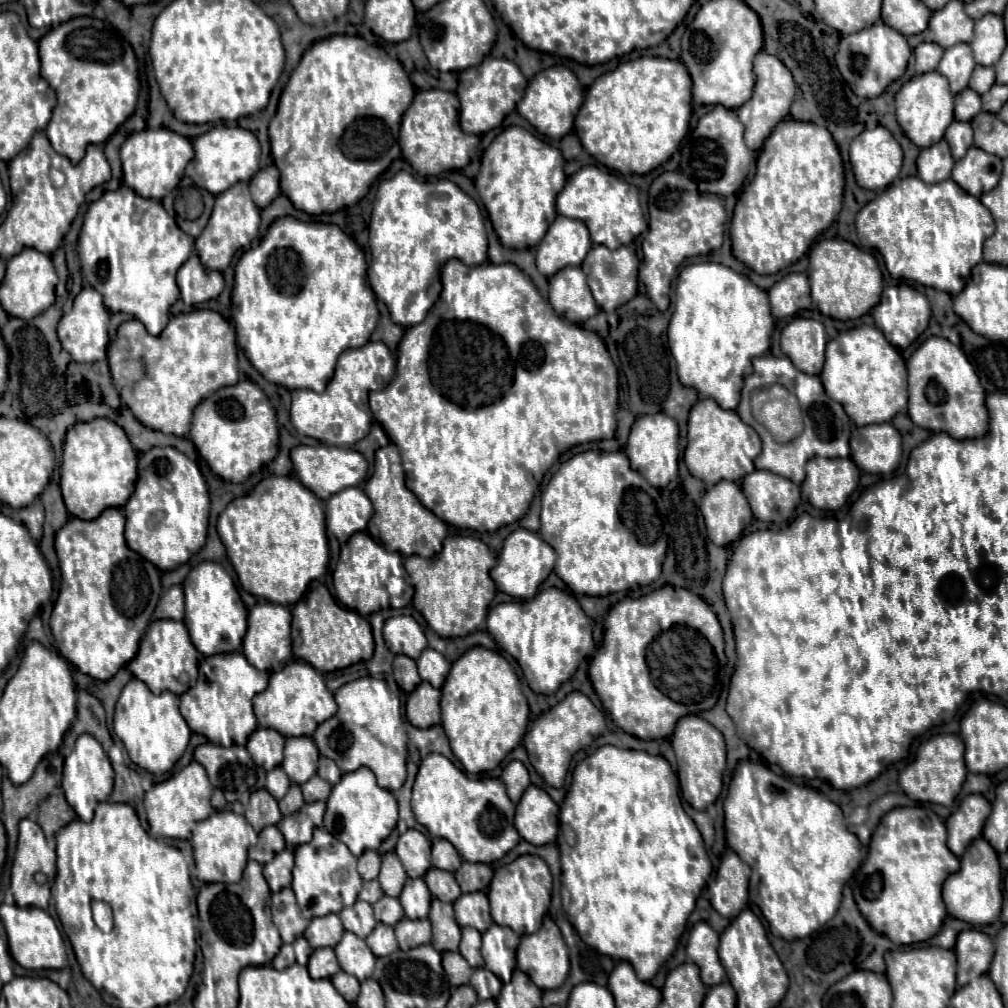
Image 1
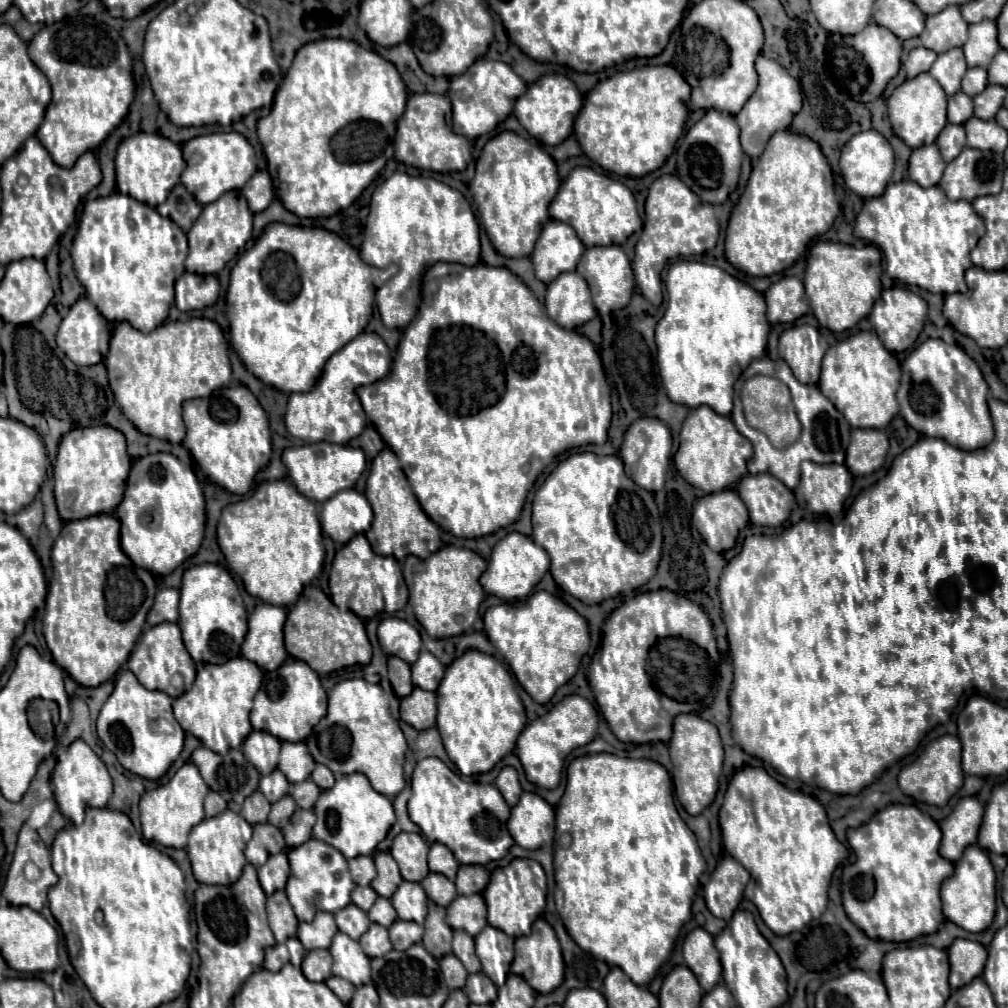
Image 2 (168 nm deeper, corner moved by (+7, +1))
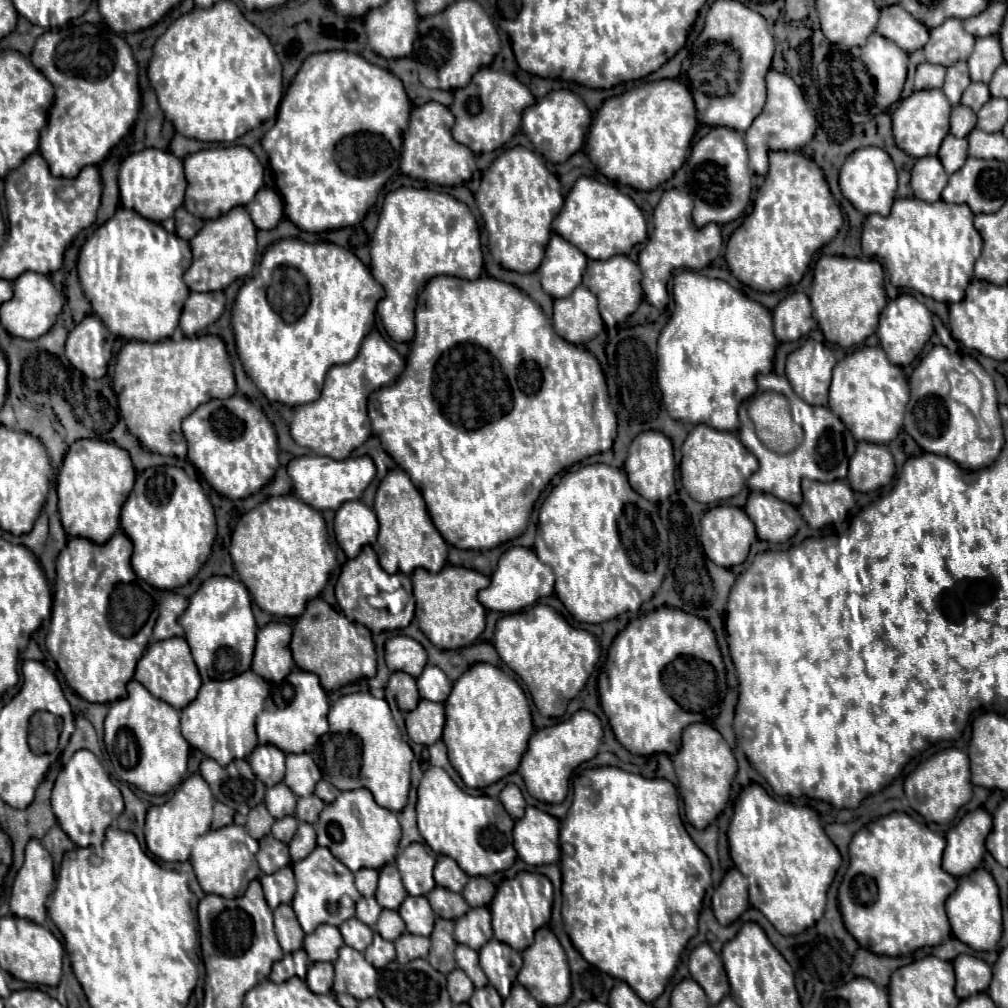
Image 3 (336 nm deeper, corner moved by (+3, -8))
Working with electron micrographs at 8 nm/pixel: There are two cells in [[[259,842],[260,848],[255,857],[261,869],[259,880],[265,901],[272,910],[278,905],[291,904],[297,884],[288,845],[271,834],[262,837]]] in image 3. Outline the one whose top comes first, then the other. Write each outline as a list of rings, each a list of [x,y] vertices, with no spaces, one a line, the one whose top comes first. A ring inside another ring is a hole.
[[[271,834],[259,839],[259,851],[256,853],[261,874],[276,873],[283,867],[291,865],[289,847],[286,843],[278,841]]]
[[[291,865],[283,867],[276,873],[261,874],[259,880],[264,891],[265,901],[272,910],[278,905],[291,904],[297,888]]]

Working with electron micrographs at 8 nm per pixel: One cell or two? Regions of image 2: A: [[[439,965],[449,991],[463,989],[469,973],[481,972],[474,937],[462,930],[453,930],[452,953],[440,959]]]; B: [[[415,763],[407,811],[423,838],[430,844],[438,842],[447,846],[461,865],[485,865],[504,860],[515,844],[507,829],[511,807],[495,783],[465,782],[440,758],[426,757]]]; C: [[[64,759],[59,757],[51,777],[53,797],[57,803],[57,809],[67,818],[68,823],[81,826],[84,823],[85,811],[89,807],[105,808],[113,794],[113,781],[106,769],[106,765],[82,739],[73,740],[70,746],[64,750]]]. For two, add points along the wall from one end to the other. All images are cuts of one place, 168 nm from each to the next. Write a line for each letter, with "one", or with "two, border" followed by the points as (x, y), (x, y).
A: two, border (452, 953), (459, 959), (468, 973)
B: one
C: one

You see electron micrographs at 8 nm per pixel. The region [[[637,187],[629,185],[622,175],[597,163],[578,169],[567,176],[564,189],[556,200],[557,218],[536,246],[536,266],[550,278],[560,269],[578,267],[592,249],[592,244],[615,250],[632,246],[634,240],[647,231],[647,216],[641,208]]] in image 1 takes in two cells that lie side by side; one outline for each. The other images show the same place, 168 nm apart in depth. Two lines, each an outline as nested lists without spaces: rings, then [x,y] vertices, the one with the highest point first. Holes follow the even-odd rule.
[[[594,163],[567,176],[564,189],[556,200],[556,211],[558,215],[583,221],[592,244],[615,250],[632,246],[634,240],[647,231],[647,216],[641,208],[639,196],[638,188],[629,185],[622,175]]]
[[[558,215],[535,248],[537,269],[547,278],[554,277],[560,269],[580,266],[590,249],[585,223]]]

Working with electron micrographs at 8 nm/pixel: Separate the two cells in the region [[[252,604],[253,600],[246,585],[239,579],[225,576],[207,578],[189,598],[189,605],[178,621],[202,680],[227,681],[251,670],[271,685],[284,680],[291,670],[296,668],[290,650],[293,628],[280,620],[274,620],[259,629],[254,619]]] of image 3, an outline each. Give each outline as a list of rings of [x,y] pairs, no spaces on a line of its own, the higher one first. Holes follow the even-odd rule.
[[[225,576],[207,578],[189,598],[189,605],[178,621],[202,680],[227,681],[251,670],[259,630],[252,604],[246,585]]]
[[[280,620],[257,631],[251,671],[270,685],[284,680],[296,668],[290,650],[292,635],[293,628]]]

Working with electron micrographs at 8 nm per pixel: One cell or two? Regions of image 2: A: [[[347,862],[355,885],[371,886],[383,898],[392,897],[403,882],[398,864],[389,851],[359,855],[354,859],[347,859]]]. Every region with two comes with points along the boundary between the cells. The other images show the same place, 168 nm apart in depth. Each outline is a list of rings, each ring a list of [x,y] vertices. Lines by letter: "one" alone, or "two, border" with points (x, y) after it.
A: two, border (373, 855), (375, 875), (369, 885)

